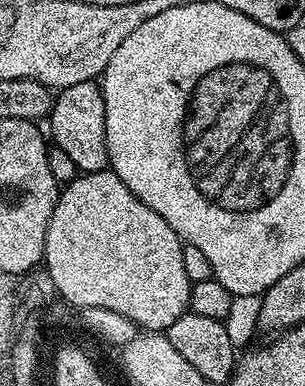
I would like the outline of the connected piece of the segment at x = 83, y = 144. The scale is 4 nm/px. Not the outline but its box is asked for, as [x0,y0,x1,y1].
[50,81,109,174]

